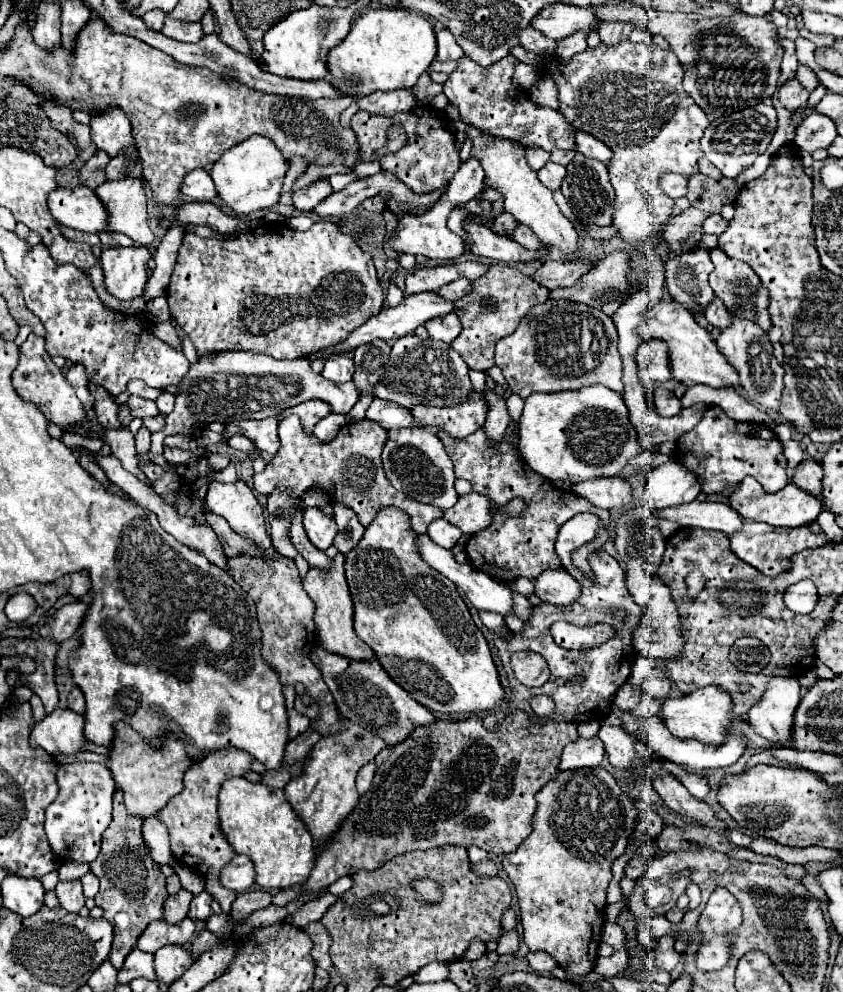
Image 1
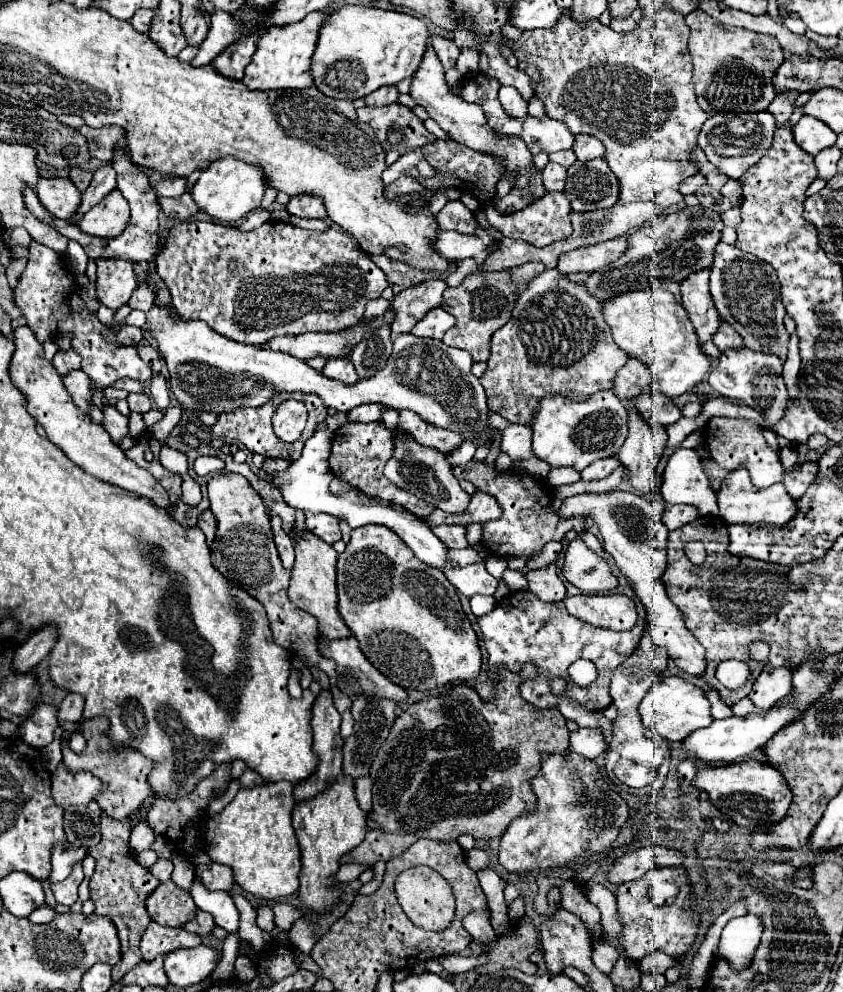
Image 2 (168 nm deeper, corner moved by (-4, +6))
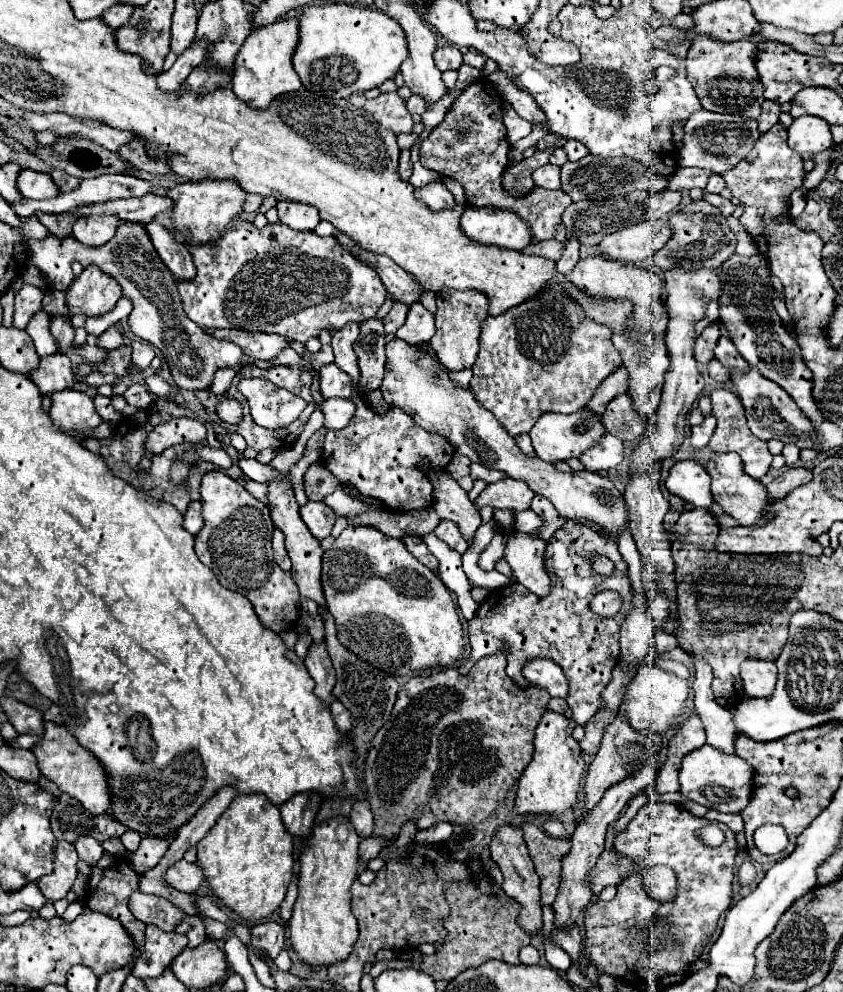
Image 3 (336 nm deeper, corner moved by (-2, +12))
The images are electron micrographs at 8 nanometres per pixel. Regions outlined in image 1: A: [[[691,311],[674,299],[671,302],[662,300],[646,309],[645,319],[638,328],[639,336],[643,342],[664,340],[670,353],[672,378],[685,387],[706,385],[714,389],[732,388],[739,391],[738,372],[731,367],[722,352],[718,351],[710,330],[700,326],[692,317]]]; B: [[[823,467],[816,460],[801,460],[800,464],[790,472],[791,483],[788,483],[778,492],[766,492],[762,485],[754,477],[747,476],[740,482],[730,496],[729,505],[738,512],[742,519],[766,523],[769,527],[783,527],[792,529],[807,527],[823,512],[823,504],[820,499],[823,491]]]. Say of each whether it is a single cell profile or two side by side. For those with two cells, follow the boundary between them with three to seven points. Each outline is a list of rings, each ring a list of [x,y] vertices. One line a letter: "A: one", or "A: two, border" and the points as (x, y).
A: one
B: two, border (791, 483), (795, 483), (819, 498)

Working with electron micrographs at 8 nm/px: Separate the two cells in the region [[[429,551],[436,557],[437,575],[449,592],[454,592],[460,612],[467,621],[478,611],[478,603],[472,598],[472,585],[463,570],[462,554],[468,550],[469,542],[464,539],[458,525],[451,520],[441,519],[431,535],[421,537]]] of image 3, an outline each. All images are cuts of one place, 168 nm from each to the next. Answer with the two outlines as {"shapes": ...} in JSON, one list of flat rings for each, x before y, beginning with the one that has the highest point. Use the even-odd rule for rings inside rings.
{"shapes":[[[441,519,438,527,436,527,433,535,436,535,439,540,442,540,445,544,448,544,452,550,464,554,468,550,469,542,464,539,460,532,458,525,451,520]],[[436,535,421,537,429,551,436,557,437,575,443,580,449,592,454,592,460,612,467,621,472,620,478,611,478,603,472,598,472,585,463,570,462,554,452,550]]]}

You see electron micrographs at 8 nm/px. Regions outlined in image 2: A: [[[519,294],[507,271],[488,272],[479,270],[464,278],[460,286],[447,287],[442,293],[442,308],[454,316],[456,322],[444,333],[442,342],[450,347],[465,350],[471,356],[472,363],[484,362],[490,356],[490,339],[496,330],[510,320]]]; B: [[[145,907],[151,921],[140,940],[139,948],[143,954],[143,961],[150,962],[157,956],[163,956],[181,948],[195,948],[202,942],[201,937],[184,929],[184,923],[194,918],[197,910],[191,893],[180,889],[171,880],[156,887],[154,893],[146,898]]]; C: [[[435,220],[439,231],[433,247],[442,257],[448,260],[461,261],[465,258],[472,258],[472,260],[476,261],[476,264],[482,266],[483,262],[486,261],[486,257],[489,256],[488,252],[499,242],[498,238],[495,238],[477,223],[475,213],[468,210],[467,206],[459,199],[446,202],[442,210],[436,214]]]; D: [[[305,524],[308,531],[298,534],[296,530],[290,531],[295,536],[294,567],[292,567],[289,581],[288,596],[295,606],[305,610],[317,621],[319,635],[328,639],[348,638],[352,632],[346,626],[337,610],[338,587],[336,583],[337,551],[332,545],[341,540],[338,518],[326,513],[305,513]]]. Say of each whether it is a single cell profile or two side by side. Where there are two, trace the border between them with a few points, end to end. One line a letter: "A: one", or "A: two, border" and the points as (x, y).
A: one
B: two, border (151, 921), (164, 926), (183, 927)
C: two, border (478, 224), (476, 230), (472, 233), (439, 229)
D: two, border (308, 531), (320, 538), (331, 545)

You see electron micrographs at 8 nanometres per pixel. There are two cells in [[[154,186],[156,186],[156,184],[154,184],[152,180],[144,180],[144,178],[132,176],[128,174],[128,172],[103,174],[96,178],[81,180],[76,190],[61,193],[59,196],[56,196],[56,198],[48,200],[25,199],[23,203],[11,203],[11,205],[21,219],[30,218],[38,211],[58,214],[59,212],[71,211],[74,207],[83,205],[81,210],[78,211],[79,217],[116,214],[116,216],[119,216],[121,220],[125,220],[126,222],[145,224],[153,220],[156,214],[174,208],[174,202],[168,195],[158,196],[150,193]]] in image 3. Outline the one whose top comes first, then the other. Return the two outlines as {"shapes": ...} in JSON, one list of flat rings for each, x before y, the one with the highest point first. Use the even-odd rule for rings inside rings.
{"shapes":[[[128,172,103,174,102,176,97,176,96,178,81,180,80,185,76,188,76,190,61,193,59,196,56,196,56,198,48,200,25,199,23,200,23,203,11,203,11,205,16,211,16,214,18,214,18,217,21,219,30,218,38,211,58,214,59,212,71,211,74,207,80,205,107,202,119,198,132,198,148,195,154,186,156,186,156,184,154,184,152,180,144,180,144,178,132,176,128,174]],[[149,193,148,195,119,198,107,202,86,204,78,211,79,217,92,215,116,214,121,220,126,222,148,223,153,220,156,214,165,210,172,210,174,202,172,198,158,196]]]}

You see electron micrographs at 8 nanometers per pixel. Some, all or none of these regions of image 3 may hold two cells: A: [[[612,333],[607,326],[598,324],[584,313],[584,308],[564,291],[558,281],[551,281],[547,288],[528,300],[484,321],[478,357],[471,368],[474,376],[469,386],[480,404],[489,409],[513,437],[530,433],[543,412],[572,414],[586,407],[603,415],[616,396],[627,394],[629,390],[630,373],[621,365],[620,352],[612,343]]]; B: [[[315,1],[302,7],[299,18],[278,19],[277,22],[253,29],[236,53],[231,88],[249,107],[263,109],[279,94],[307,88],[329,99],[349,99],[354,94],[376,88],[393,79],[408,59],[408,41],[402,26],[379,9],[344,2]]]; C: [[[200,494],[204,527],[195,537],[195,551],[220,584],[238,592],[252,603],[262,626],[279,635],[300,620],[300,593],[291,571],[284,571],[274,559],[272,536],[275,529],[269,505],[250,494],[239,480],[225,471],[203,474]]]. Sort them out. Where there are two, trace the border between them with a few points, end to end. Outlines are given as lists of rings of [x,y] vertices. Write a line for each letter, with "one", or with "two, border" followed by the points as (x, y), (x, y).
A: two, border (620, 365), (599, 384), (586, 406)
B: two, border (299, 18), (299, 39), (291, 62), (303, 86)
C: one

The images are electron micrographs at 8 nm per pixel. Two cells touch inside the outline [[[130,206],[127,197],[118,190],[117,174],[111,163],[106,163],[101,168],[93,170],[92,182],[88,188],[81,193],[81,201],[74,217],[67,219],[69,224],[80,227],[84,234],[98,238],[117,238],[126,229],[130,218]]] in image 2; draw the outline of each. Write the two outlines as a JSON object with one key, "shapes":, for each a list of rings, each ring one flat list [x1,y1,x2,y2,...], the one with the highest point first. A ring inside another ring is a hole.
{"shapes":[[[106,163,101,168,93,170,92,182,81,193,81,201,74,217,67,219,69,224,77,225,86,212,110,194,117,187,117,174,111,163]],[[116,187,99,204,86,212,77,226,89,236,117,238,126,229,130,213,127,197]]]}

